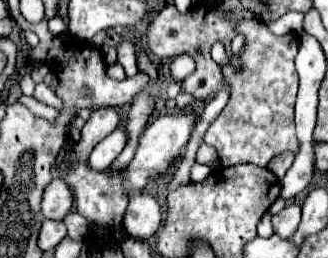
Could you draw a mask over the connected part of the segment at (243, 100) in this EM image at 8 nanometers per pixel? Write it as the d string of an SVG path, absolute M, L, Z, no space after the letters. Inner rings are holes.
M241 19L237 33L245 37L245 49L241 55L243 73L231 83L231 99L207 129L203 141L219 151L223 165L255 163L267 167L275 155L297 151L293 121L295 95L299 89L299 75L295 71L297 37L293 33L275 37L257 19Z

